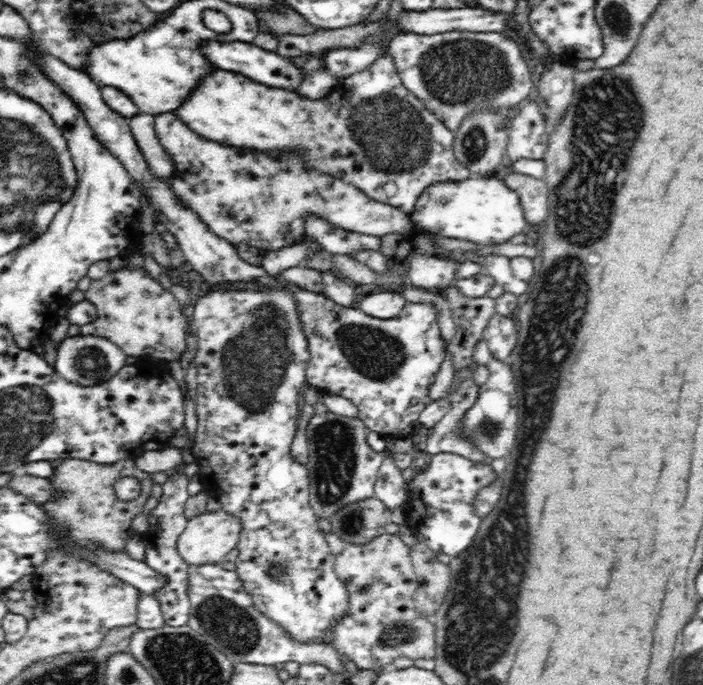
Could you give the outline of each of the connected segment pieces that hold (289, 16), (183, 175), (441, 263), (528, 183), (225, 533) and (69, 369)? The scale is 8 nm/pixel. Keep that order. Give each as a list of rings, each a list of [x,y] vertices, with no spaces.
[[[287,3],[282,10],[256,11],[254,12],[260,22],[260,26],[268,28],[268,31],[276,36],[293,34],[312,34],[317,27],[306,22],[300,13],[293,10]]]
[[[174,113],[155,116],[155,133],[173,162],[173,175],[168,181],[169,188],[175,194],[178,203],[196,213],[210,232],[230,244],[245,242],[264,252],[295,245],[306,237],[304,228],[306,216],[317,216],[345,231],[370,236],[382,236],[388,233],[407,235],[415,226],[411,215],[401,212],[390,204],[383,204],[368,197],[358,187],[332,175],[318,173],[314,169],[310,171],[302,149],[293,151],[290,149],[278,153],[278,151],[252,151],[252,148],[225,145],[197,135]]]
[[[414,254],[410,256],[407,278],[414,287],[441,291],[453,286],[458,268],[458,261]]]
[[[512,171],[503,178],[503,181],[508,188],[518,193],[524,218],[528,223],[538,225],[546,220],[549,210],[549,188],[544,179]]]
[[[222,508],[193,516],[188,519],[184,532],[178,538],[177,550],[179,556],[188,563],[188,566],[220,563],[225,560],[226,555],[231,550],[237,548],[240,532],[242,532],[240,518]]]
[[[82,334],[66,337],[59,343],[56,351],[54,369],[58,375],[85,387],[96,386],[110,380],[121,368],[126,366],[127,354],[106,338]]]

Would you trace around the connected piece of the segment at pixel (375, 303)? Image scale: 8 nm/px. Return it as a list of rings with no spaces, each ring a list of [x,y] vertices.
[[[386,291],[366,295],[357,306],[375,321],[380,321],[396,318],[406,302],[402,294]]]

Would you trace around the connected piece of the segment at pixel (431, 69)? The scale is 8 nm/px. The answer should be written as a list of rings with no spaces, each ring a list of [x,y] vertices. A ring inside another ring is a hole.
[[[400,32],[392,35],[386,41],[389,54],[394,60],[396,71],[404,86],[413,92],[432,111],[450,131],[461,125],[466,115],[490,109],[499,111],[519,106],[531,99],[536,86],[532,82],[532,74],[524,56],[518,49],[518,44],[502,33],[498,32],[442,32],[440,34],[416,34],[414,32]]]

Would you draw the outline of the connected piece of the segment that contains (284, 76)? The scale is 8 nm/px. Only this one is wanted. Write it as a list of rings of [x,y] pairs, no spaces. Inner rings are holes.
[[[204,41],[201,44],[201,52],[214,67],[248,76],[248,79],[272,88],[284,88],[289,91],[295,91],[298,85],[305,79],[299,62],[288,60],[279,54],[276,56],[275,52],[264,50],[259,46],[254,46],[252,43]]]

